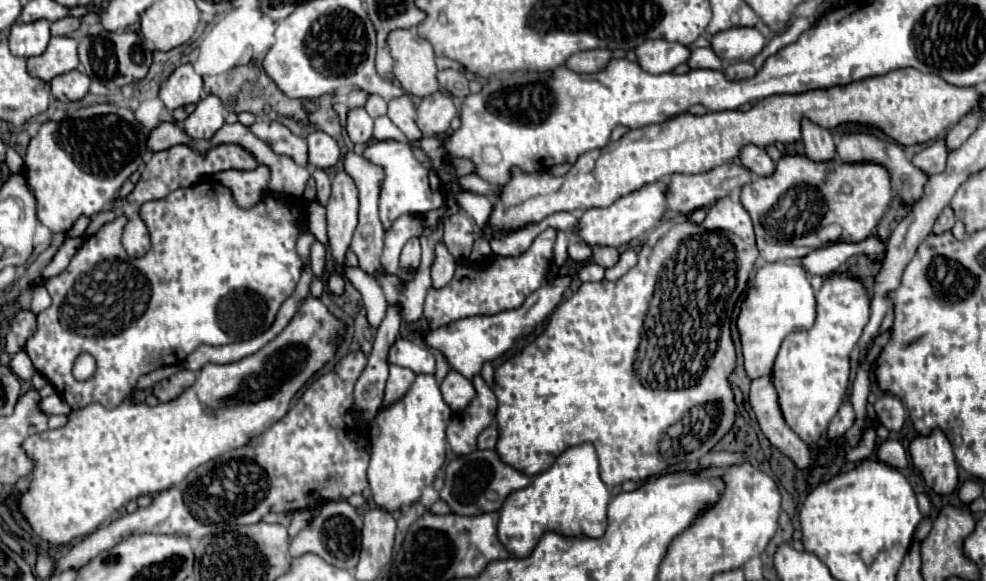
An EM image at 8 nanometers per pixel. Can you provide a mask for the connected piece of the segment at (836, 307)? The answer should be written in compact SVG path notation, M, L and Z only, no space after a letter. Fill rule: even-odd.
M833 273L817 291L817 321L807 331L791 333L777 355L773 383L787 425L805 441L815 443L827 435L827 425L847 397L849 355L869 321L869 295L859 279Z

